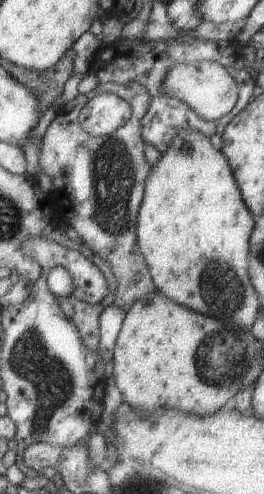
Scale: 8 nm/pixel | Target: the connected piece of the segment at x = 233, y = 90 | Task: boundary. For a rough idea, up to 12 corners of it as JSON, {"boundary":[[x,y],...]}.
{"boundary":[[176,64],[167,94],[210,122],[230,113],[238,84],[220,64]]}

